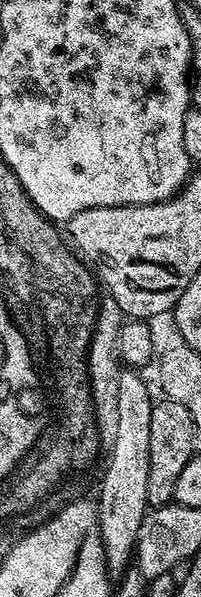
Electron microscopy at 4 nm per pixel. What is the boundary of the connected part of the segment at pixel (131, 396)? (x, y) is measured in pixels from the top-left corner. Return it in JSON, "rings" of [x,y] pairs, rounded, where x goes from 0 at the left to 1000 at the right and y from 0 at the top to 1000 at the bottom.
{"rings":[[[657,618],[602,620],[582,631],[587,725],[537,762],[537,784],[498,802],[498,836],[473,838],[498,881],[498,905],[542,965],[592,966],[667,936],[687,886],[746,851],[726,811],[746,792],[746,692],[766,663],[736,657],[711,626]]]}

